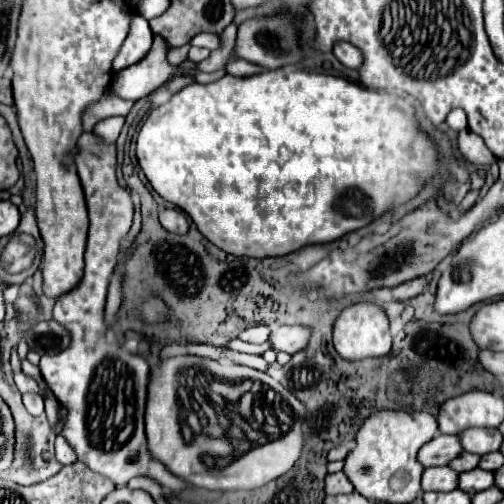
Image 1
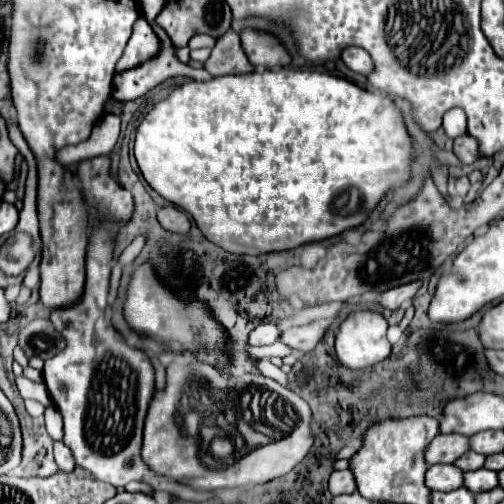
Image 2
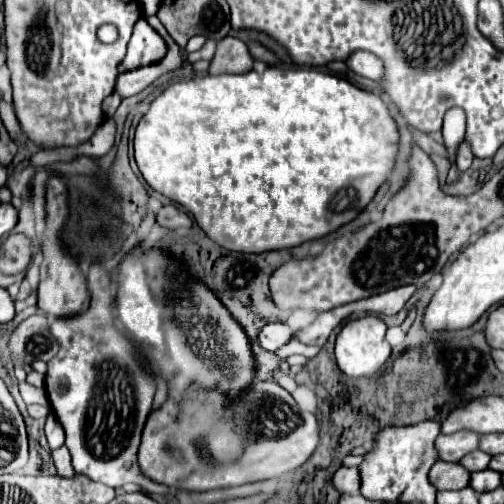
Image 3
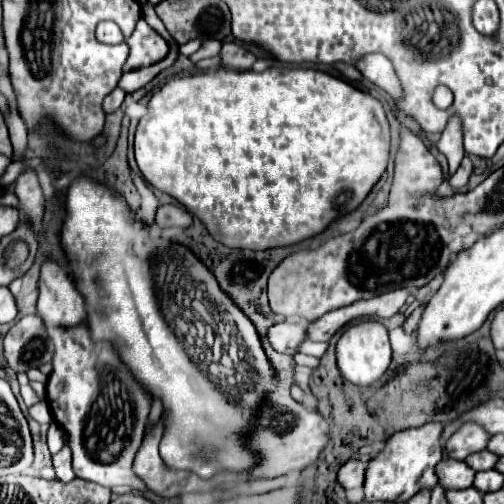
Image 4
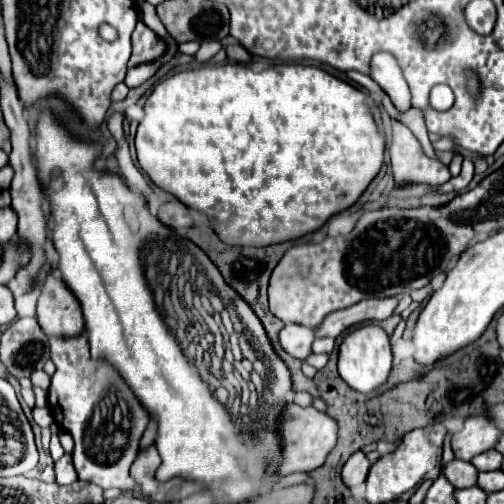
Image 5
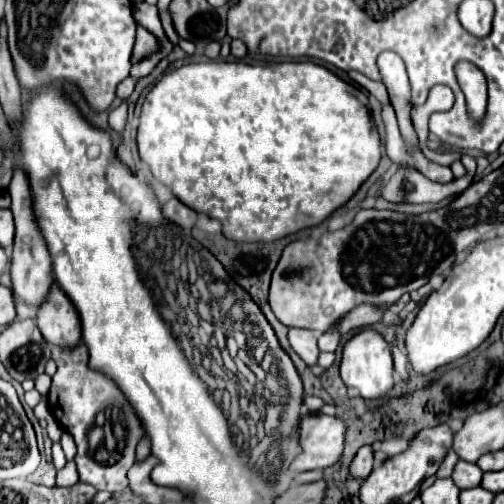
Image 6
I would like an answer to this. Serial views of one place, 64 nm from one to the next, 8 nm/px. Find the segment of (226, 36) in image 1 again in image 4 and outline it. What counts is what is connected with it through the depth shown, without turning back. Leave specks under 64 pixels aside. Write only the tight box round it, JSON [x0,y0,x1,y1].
[220,42,256,70]

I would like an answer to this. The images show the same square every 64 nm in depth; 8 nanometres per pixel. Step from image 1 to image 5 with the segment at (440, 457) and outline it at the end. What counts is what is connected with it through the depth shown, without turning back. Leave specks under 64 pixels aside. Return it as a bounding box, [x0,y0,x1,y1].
[452,414,502,460]

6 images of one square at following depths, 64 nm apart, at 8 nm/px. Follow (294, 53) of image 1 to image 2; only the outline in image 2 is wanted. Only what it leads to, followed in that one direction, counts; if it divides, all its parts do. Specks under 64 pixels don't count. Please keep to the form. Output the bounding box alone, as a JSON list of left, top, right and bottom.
[240,30,290,68]

